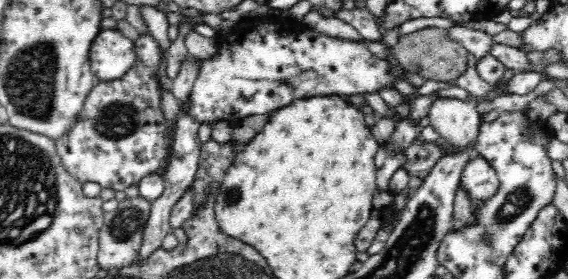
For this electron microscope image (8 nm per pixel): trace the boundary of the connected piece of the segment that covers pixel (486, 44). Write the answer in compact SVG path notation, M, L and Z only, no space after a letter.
M454 22L451 27L447 27L446 32L452 40L459 42L471 55L475 56L475 63L483 61L489 54L493 41L492 36L485 31Z

